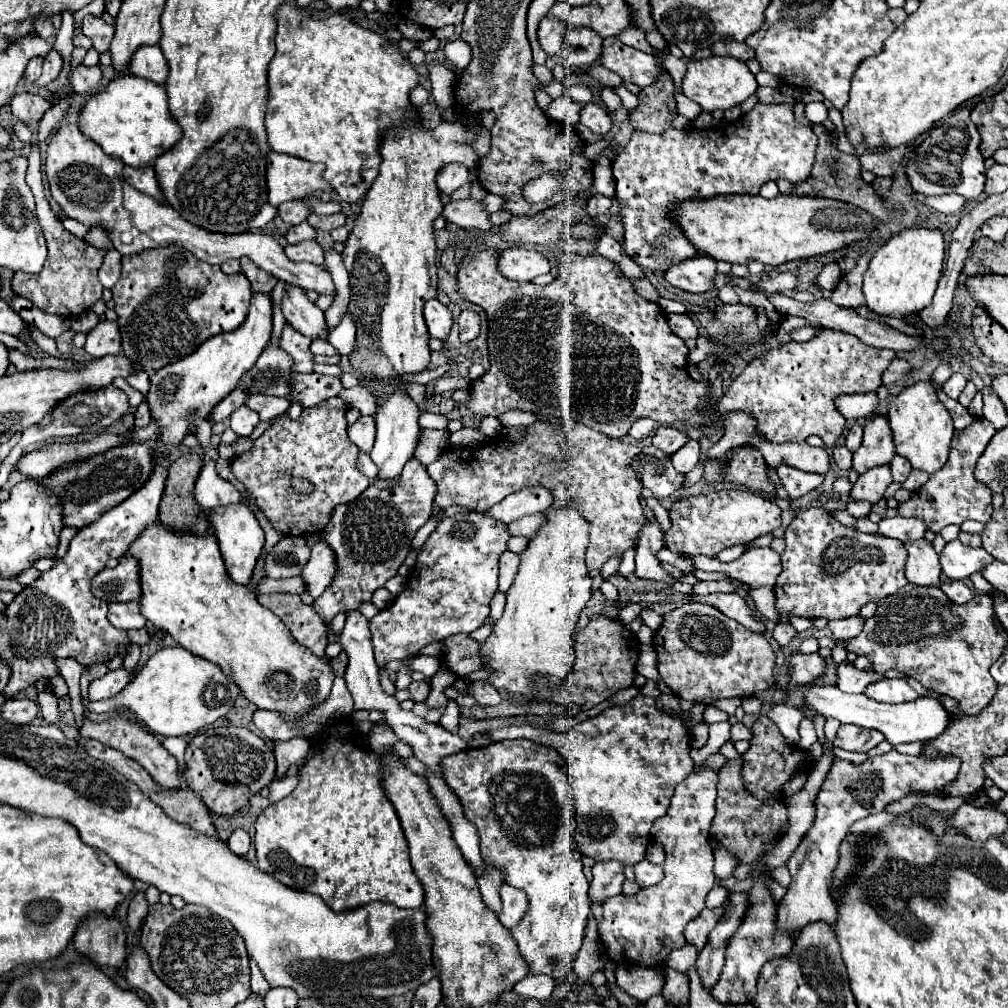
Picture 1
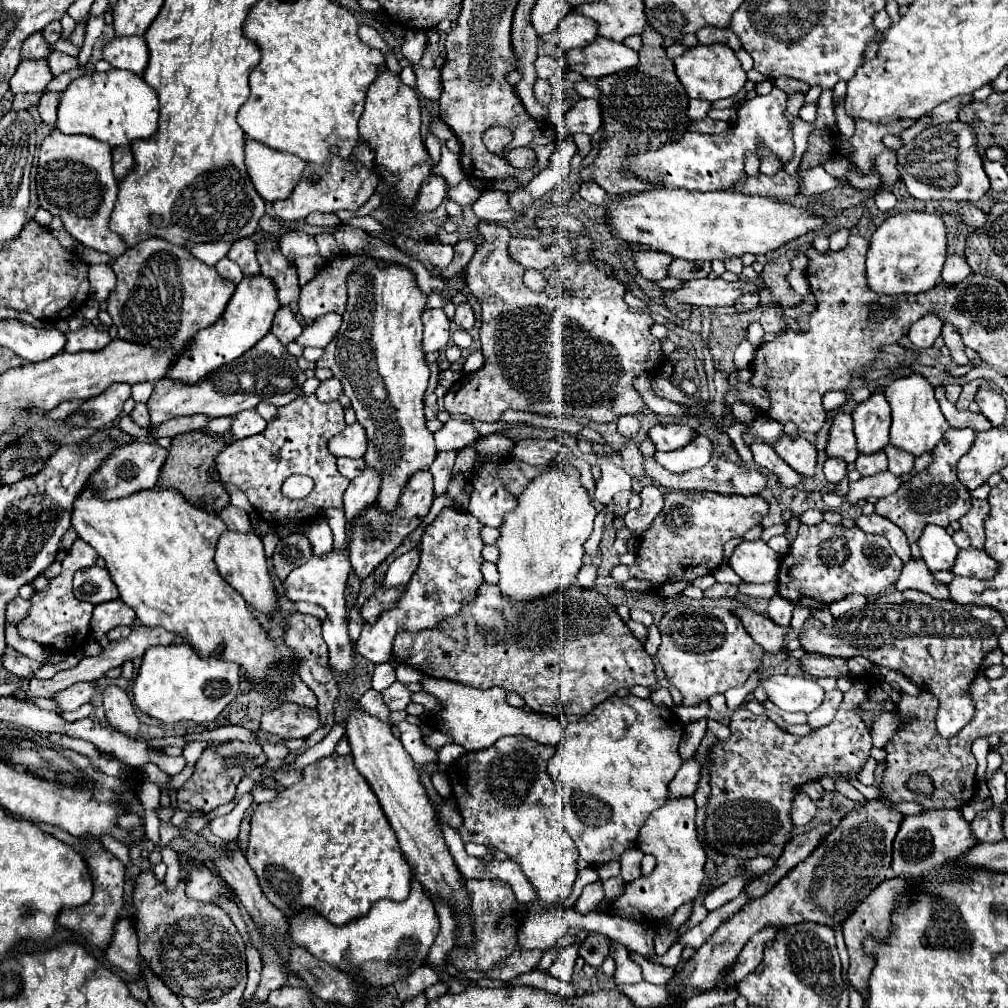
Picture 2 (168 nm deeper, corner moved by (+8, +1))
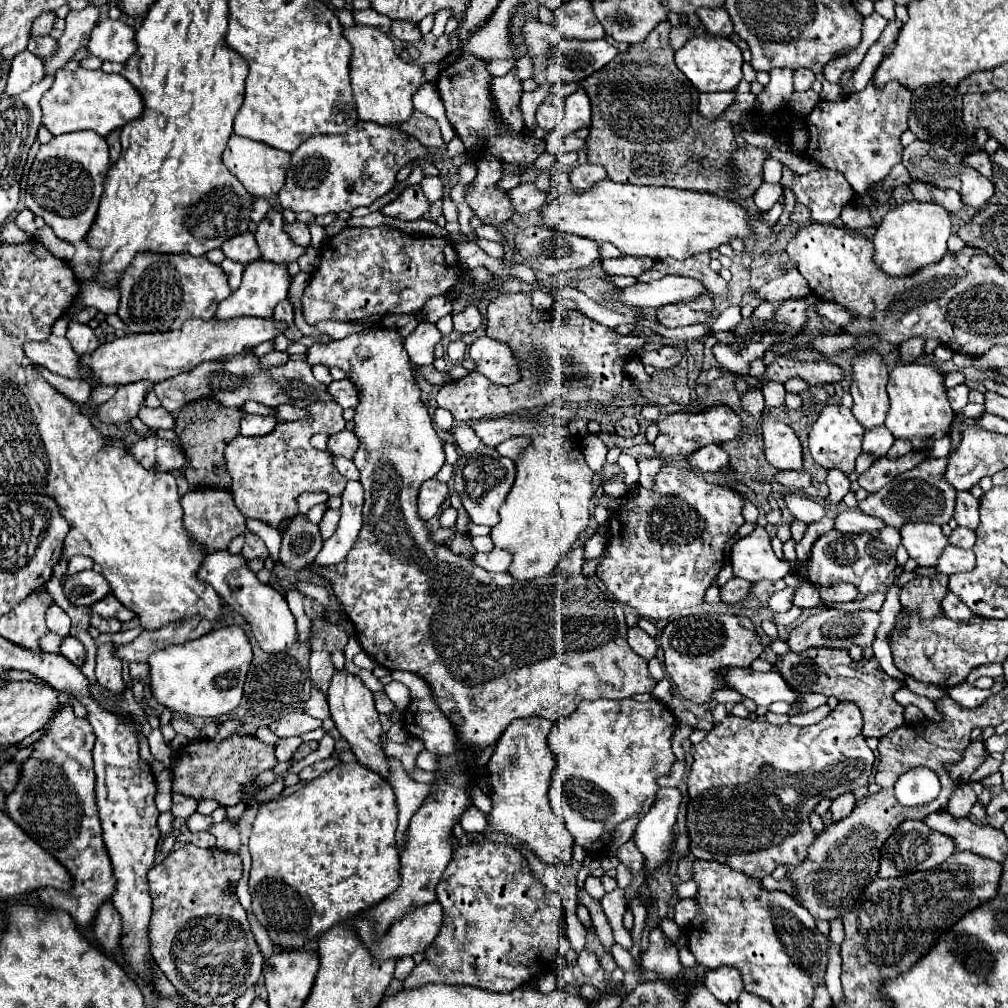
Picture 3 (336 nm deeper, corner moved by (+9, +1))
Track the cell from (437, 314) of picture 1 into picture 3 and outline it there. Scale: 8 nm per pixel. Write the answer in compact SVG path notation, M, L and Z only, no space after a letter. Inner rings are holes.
M421 321L417 325L417 329L405 339L405 349L409 353L409 359L421 367L421 365L431 365L433 363L433 351L435 345L441 343L443 333L437 329L435 323L429 321Z

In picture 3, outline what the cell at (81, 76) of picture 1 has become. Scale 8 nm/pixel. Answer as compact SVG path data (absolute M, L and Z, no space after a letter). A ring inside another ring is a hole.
M39 37L39 39L29 39L29 47L27 47L31 53L35 53L41 61L49 59L51 55L55 55L57 51L57 41L53 37Z

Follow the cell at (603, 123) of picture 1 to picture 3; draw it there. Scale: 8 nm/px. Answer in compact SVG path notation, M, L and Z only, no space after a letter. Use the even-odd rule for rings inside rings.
M583 89L565 99L565 117L561 123L571 131L591 125L591 103Z

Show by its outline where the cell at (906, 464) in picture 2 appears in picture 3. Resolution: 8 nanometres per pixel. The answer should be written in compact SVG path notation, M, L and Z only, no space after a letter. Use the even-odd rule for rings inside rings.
M897 439L897 441L891 445L891 451L887 451L887 457L889 457L889 459L897 459L897 457L901 457L901 455L907 455L911 449L913 449L911 443L907 443L907 441L903 441L903 439Z

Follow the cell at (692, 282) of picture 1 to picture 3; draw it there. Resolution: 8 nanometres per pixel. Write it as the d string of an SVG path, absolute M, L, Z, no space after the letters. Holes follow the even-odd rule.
M623 257L603 259L601 269L610 276L630 276L639 277L643 275L643 271L651 269L655 263L655 259L647 259L647 257Z

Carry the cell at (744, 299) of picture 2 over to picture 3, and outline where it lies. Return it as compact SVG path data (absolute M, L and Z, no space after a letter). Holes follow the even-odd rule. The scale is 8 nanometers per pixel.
M791 269L785 275L781 275L775 281L765 283L755 291L755 297L761 301L787 301L787 299L801 299L811 293L805 277L797 271Z

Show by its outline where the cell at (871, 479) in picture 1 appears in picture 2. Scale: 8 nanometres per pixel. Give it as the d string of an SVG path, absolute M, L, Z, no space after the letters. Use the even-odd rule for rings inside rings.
M882 449L872 453L872 455L858 455L858 459L856 459L856 469L864 477L882 473L882 471L886 471L886 467L888 467L888 457Z

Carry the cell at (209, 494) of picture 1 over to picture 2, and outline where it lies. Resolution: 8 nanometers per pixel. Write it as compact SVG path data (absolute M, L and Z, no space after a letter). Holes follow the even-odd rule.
M228 505L228 507L222 511L220 519L228 525L230 531L238 531L238 533L250 533L250 531L252 531L252 525L250 525L248 515L246 515L242 509L236 509L236 507L232 507L232 505Z

